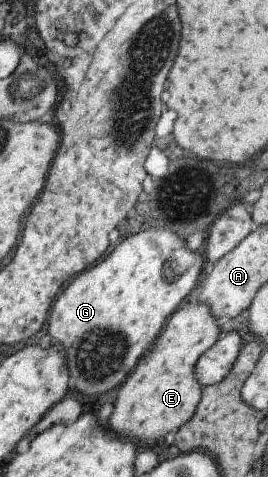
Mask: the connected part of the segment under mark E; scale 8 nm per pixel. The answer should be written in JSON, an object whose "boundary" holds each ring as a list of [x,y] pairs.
{"boundary":[[[184,301],[168,318],[164,330],[156,336],[144,358],[140,358],[136,370],[132,370],[118,388],[107,430],[112,430],[116,436],[152,445],[170,430],[188,422],[202,390],[193,375],[193,368],[198,357],[216,342],[219,325],[204,303]]]}

